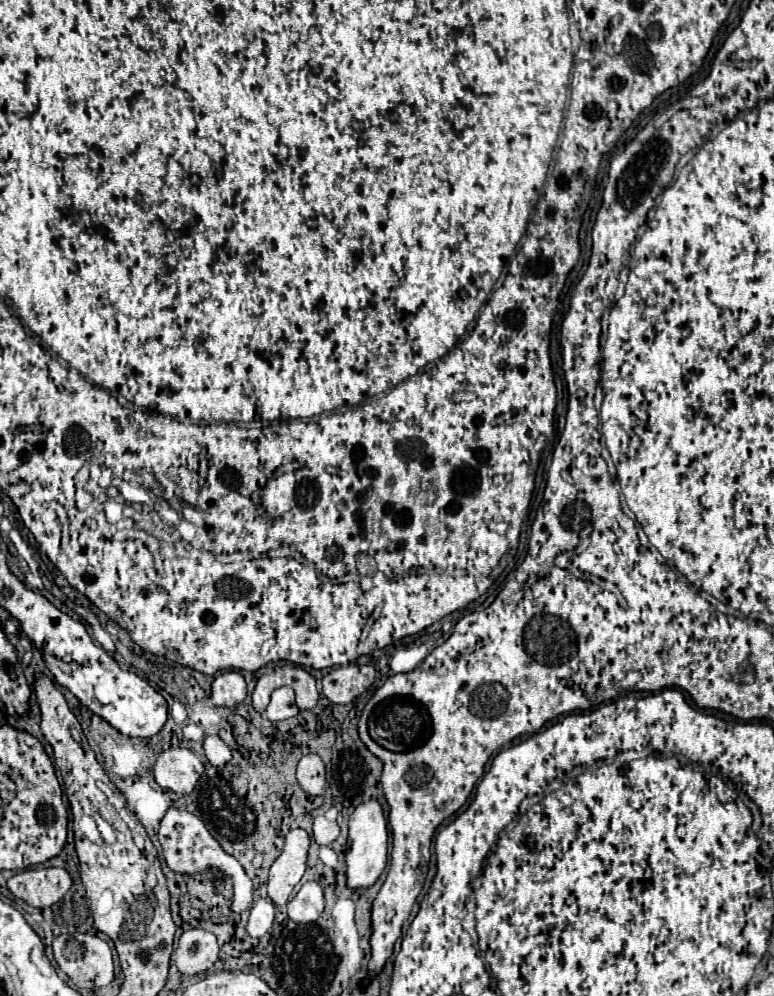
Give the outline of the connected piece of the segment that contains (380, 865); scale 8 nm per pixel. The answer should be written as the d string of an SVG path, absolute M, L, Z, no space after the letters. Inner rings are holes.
M366 797L366 801L360 801L350 815L350 835L348 835L348 851L346 851L346 875L348 875L348 887L370 887L376 883L380 873L386 867L388 861L388 825L384 817L384 809L376 797Z

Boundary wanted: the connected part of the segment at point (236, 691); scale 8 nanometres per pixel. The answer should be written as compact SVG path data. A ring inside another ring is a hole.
M228 669L218 675L214 675L210 701L216 707L234 707L242 703L246 697L246 681L240 671Z

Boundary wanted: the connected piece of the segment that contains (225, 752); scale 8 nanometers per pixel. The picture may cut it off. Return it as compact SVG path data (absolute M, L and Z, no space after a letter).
M208 735L204 739L204 753L206 753L210 765L214 765L214 767L222 767L232 759L230 747L218 735Z

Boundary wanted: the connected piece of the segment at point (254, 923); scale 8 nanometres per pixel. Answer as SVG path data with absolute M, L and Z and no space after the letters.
M258 899L252 909L250 909L250 917L248 917L248 933L250 937L262 937L274 923L274 903L266 901L266 899Z

